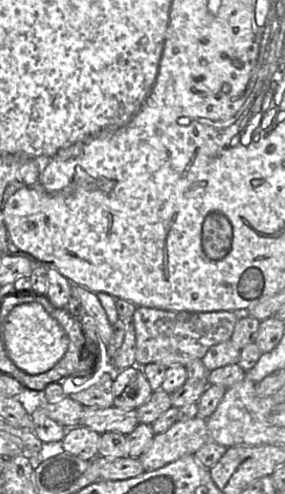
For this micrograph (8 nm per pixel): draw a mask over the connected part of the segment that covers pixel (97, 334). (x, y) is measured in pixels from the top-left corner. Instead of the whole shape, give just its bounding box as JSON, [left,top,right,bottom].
[71,284,112,359]

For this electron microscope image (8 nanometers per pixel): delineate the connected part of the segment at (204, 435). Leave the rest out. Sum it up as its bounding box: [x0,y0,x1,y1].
[139,415,209,472]

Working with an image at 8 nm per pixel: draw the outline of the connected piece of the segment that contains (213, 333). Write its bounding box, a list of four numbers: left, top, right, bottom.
[132,307,240,368]

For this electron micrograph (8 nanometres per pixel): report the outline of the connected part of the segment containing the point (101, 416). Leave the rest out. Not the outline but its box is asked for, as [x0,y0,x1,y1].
[81,407,138,435]

